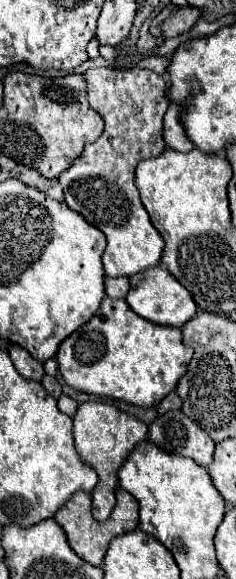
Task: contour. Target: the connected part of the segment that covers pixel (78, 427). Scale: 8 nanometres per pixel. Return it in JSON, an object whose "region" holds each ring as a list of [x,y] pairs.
{"region":[[[89,401],[81,403],[77,407],[77,413],[73,417],[73,437],[75,437],[75,449],[83,463],[93,467],[99,475],[99,481],[95,489],[91,491],[93,497],[93,519],[105,521],[113,507],[115,507],[115,489],[117,489],[117,471],[125,457],[131,453],[131,449],[147,439],[147,425],[123,411],[119,411],[115,405]]]}

